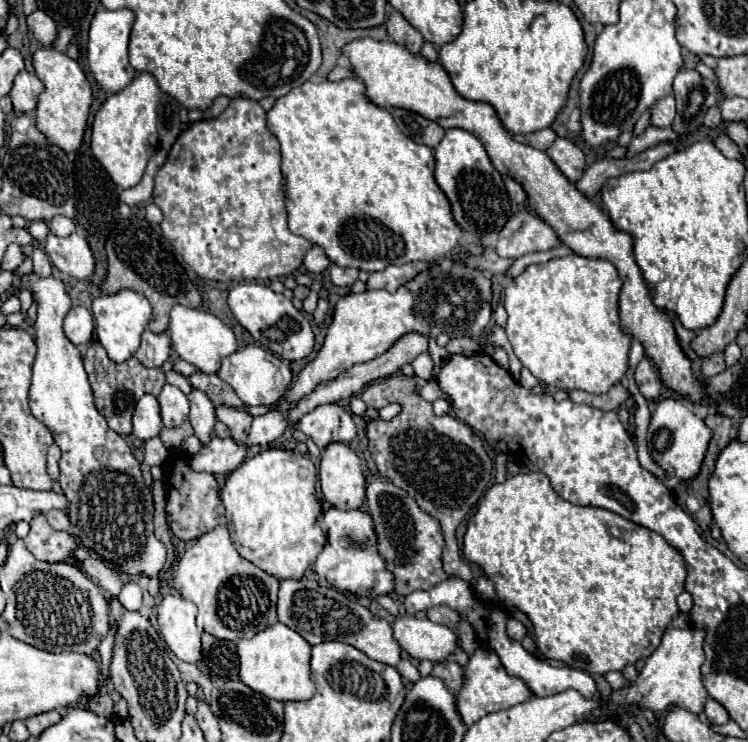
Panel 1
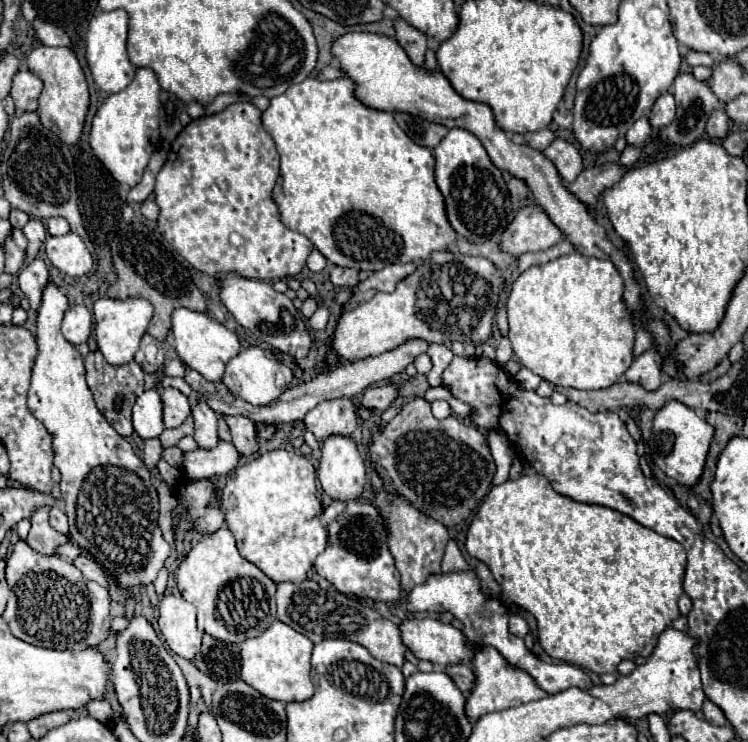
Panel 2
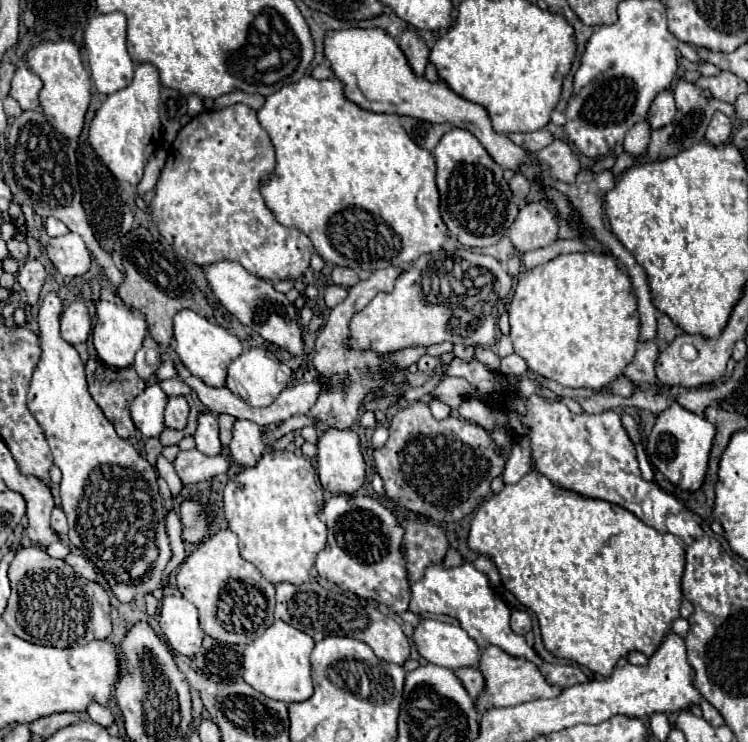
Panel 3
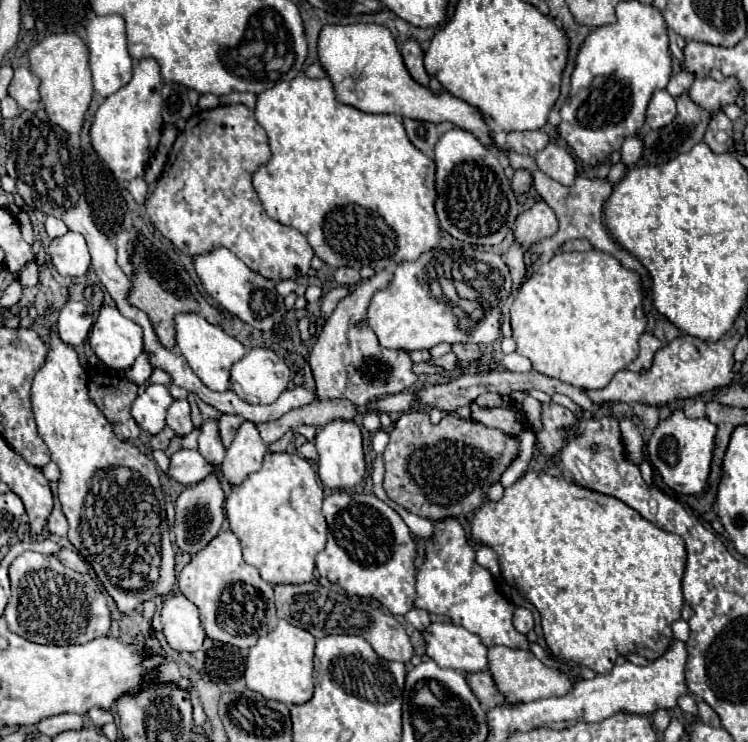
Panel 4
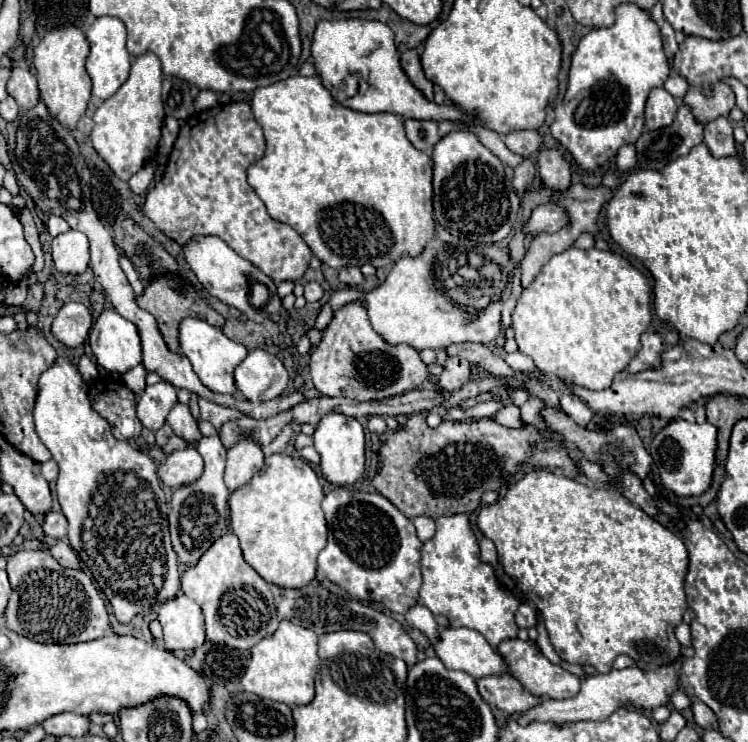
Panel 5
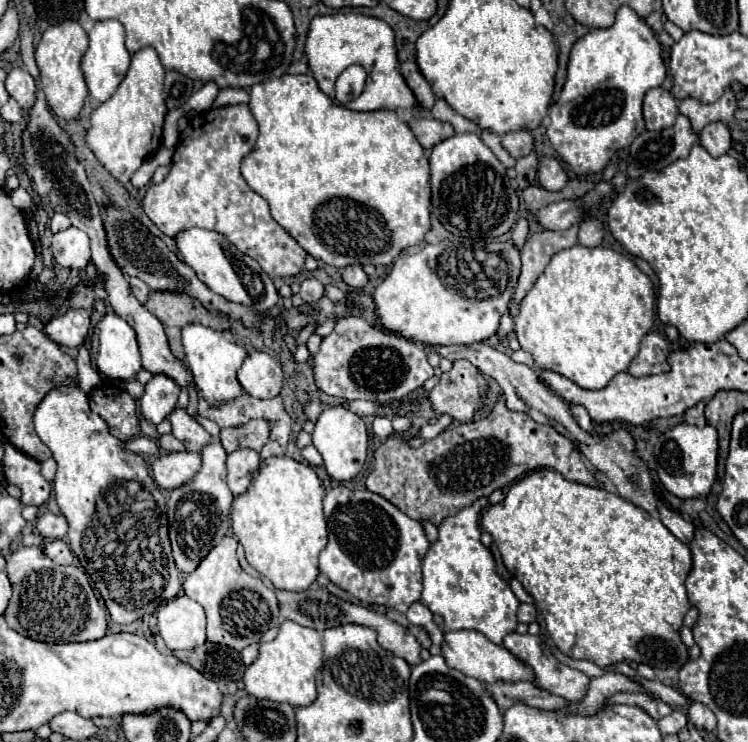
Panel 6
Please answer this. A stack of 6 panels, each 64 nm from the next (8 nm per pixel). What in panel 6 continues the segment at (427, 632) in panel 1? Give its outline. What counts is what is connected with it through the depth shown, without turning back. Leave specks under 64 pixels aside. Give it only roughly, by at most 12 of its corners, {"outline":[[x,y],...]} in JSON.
{"outline":[[476,630],[446,632],[442,656],[480,682],[534,680]]}

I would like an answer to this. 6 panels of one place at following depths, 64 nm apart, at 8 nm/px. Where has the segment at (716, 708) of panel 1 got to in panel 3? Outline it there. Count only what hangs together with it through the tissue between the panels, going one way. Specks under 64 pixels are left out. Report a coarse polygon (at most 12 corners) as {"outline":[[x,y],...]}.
{"outline":[[702,700],[702,716],[712,726],[724,724],[720,714],[710,702]]}

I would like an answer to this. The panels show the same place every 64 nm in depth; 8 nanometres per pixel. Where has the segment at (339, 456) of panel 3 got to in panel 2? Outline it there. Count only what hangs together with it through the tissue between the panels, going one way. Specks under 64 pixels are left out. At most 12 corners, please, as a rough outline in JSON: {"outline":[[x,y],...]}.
{"outline":[[352,438],[322,442],[318,478],[332,500],[358,500],[364,460]]}

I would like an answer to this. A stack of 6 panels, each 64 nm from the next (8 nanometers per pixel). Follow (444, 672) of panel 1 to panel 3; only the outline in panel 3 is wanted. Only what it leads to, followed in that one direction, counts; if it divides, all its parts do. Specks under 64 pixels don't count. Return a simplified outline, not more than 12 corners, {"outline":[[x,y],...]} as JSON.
{"outline":[[478,668],[454,670],[472,698],[482,692],[484,676]]}

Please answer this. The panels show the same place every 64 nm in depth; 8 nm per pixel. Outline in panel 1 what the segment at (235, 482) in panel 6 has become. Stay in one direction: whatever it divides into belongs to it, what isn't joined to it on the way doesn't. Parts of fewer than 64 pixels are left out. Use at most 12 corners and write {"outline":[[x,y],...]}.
{"outline":[[220,404],[216,420],[224,422],[236,442],[244,442],[252,416],[244,408]]}

